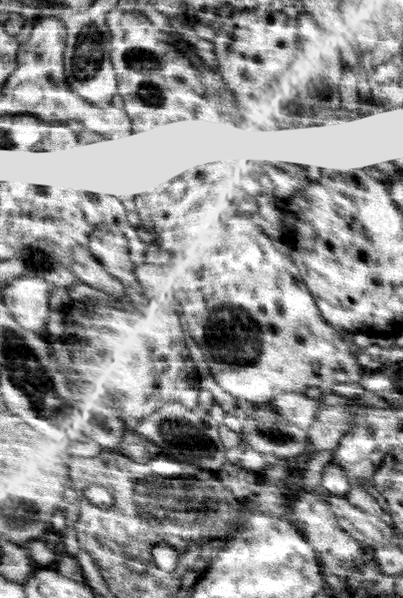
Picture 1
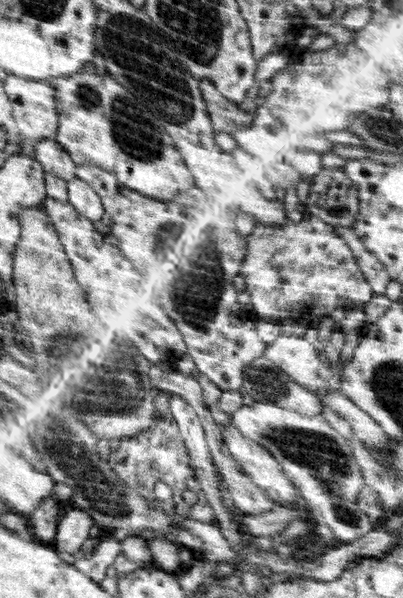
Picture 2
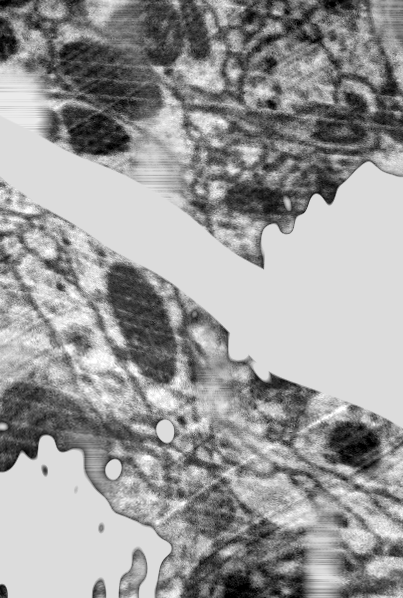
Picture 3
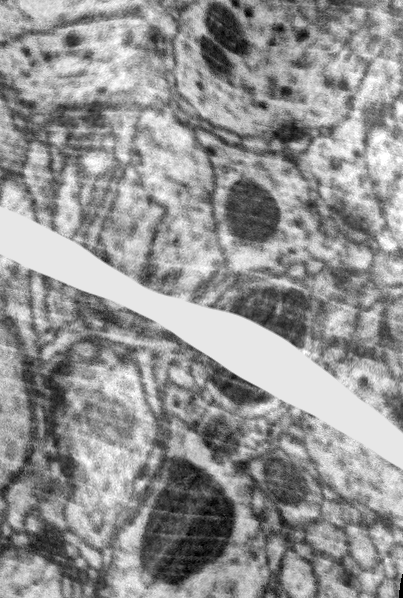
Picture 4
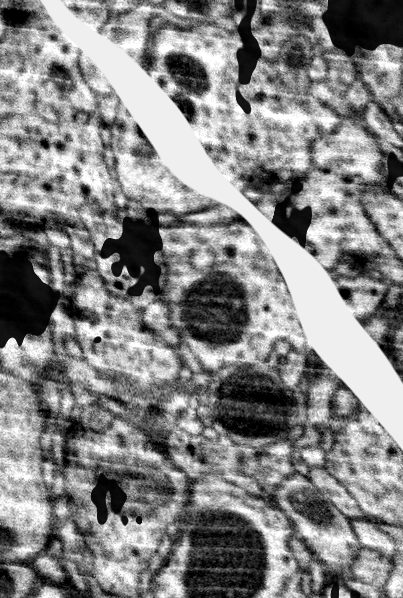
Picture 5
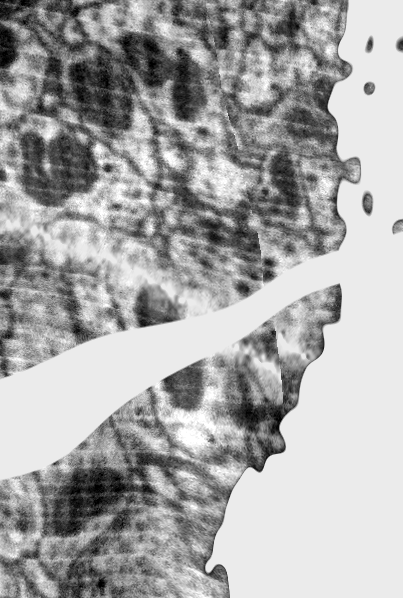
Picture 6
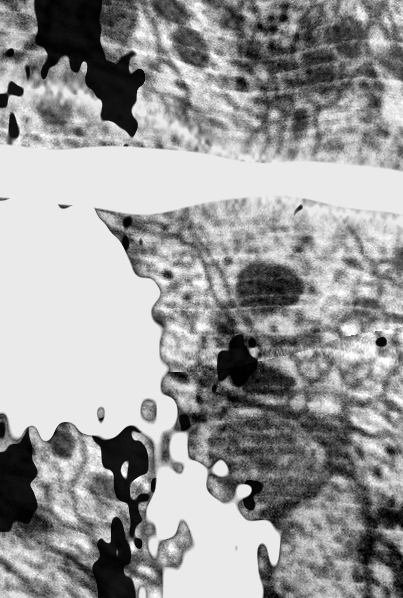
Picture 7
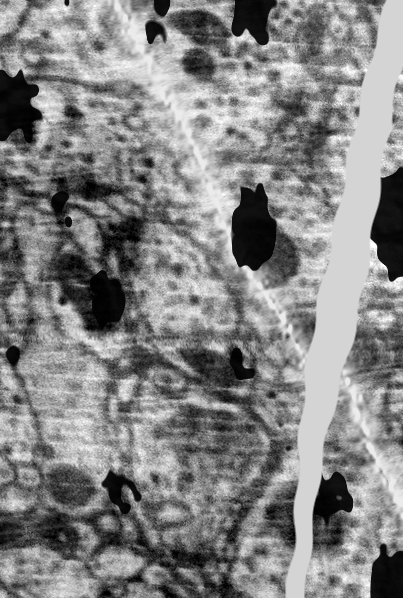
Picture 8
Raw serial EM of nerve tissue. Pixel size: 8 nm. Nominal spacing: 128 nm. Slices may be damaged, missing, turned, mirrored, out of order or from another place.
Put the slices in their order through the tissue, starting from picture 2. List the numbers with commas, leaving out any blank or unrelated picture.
2, 3, 6, 7, 1, 8, 5, 4

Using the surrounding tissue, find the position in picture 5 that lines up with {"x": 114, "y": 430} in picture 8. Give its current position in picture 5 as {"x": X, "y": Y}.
{"x": 51, "y": 472}

